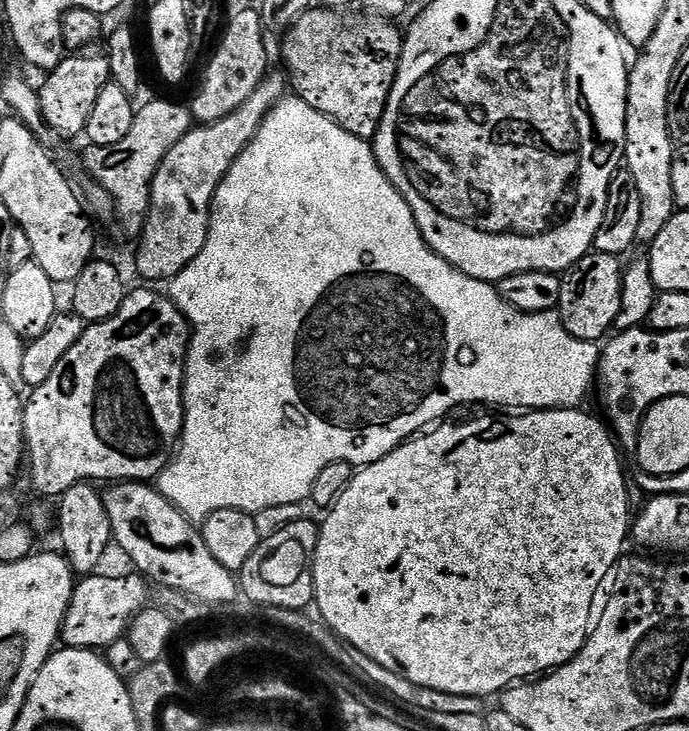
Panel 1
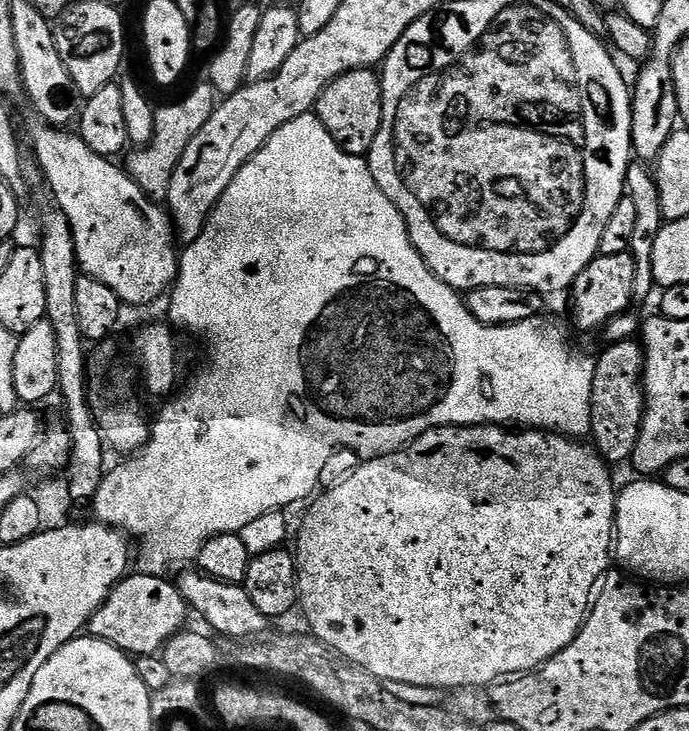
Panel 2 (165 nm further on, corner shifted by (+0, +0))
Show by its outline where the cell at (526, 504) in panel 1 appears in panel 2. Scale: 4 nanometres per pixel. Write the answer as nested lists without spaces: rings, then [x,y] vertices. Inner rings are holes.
[[[453,426],[450,428],[435,428],[426,434],[422,434],[417,440],[413,440],[407,448],[400,449],[399,452],[391,452],[389,456],[380,456],[377,460],[365,460],[361,463],[360,469],[346,482],[342,482],[337,488],[329,488],[323,494],[317,495],[311,501],[312,509],[304,516],[304,521],[300,524],[300,537],[296,540],[294,555],[296,558],[296,577],[298,578],[298,608],[304,611],[304,616],[308,619],[307,631],[323,644],[328,645],[333,652],[340,653],[345,660],[362,666],[372,676],[376,676],[382,681],[409,683],[410,686],[434,687],[443,690],[463,690],[466,688],[484,688],[505,678],[515,678],[521,674],[535,672],[541,668],[548,660],[553,660],[580,632],[580,627],[588,619],[590,605],[594,600],[594,593],[601,583],[602,577],[609,571],[614,560],[614,533],[616,530],[616,497],[618,495],[617,485],[612,485],[612,476],[609,465],[600,457],[595,447],[581,442],[576,438],[567,436],[557,436],[555,432],[542,432],[539,430],[509,430],[504,426]]]

